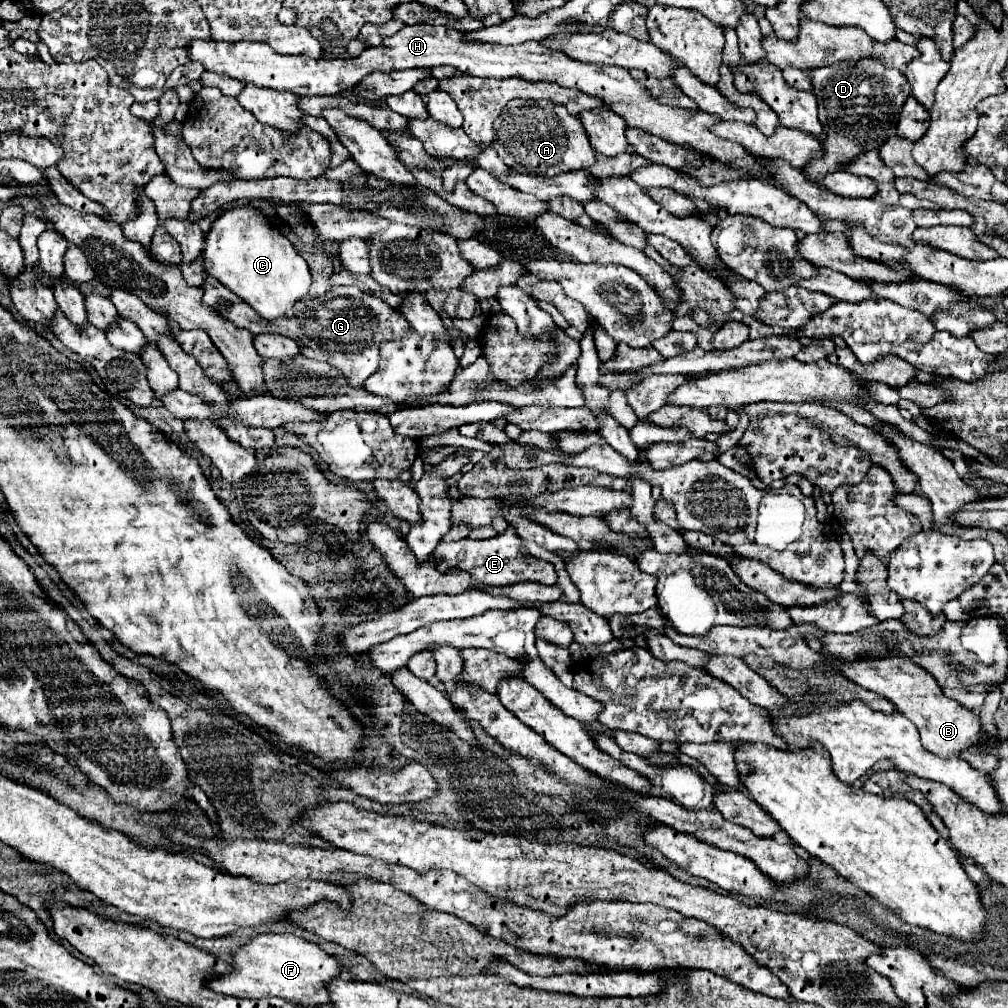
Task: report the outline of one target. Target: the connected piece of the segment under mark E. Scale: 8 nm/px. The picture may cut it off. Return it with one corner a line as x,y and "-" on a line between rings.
508,526
504,534
490,540
466,538
450,544
440,544
434,550
434,562
438,562
438,572
448,572
448,570
470,572
470,576
474,576
474,588
506,586
506,584
518,584
518,582
538,582
538,584
552,586
557,581
554,566
546,560
534,558
528,552
524,552
524,546
520,544
520,538
512,526

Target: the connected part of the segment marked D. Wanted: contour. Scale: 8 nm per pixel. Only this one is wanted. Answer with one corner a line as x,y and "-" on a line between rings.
862,56
862,60
856,60
854,64
832,64
818,68
808,72
808,76
812,80
812,94
818,100
818,118
826,138
820,140
824,158
812,160
802,168
802,172
806,172
814,184
822,184
826,174
838,172
862,152
878,150
896,132
902,104
910,96
910,84
902,72
896,68
886,68
872,56

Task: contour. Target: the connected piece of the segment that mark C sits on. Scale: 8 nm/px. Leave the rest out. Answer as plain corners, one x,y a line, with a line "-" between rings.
238,206
232,210
222,212
216,220
210,222
206,230
206,248
204,248
204,268
206,272
220,280
226,288
230,288
236,296
240,296
244,302
248,302
264,320
276,320
280,316
286,316
292,308
310,288
312,276
308,270
306,260
296,252
294,244
270,222
270,218
250,206

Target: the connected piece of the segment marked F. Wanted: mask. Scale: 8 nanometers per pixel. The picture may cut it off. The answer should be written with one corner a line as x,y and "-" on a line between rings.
258,934
232,954
232,970
222,976
210,976
206,984
214,992
236,998
284,998
296,1004
326,1004
326,982
344,974
336,958
328,956
316,944
294,934

